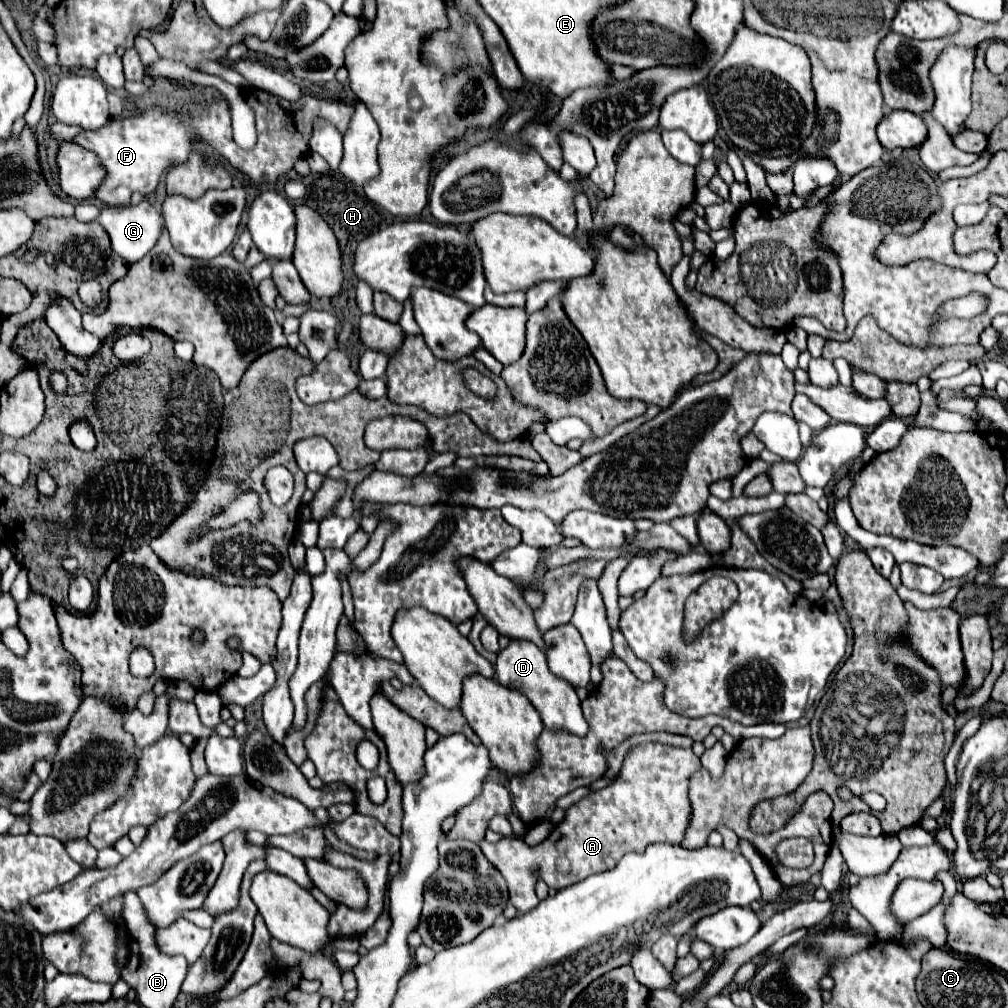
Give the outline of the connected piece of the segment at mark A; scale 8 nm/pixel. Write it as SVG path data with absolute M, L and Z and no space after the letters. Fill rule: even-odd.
M665 744L637 746L625 758L623 768L621 768L621 776L611 786L607 786L603 790L597 790L591 796L573 804L567 810L565 820L561 824L557 824L551 830L549 838L545 842L541 842L539 846L531 848L523 839L512 837L504 837L497 844L491 844L491 842L483 840L479 846L481 846L483 854L487 856L487 860L491 860L493 866L497 866L497 870L503 874L509 891L509 902L519 912L529 912L539 904L537 896L532 893L530 876L533 880L541 878L550 888L558 891L585 880L591 874L611 870L613 866L617 866L621 856L625 856L627 852L643 852L653 842L681 844L681 840L685 838L685 830L689 826L689 820L691 820L689 776L697 768L701 768L701 762L693 754L693 750L683 750L683 748L665 746Z

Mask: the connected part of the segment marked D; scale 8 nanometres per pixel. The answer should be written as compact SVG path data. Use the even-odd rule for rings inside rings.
M509 642L507 650L501 650L499 656L497 656L495 672L497 672L497 680L503 686L509 686L509 688L517 690L517 692L525 694L531 700L531 704L541 714L543 726L547 730L551 730L551 732L565 730L565 732L575 734L575 736L585 736L587 734L587 722L583 718L581 700L579 700L575 688L569 686L565 680L557 678L549 670L543 652L539 652L539 648L535 644L529 644L529 642Z

